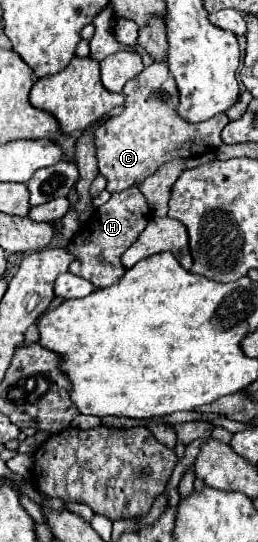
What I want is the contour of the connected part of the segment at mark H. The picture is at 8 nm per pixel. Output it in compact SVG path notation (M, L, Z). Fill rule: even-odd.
M132 185L130 189L124 189L120 193L114 193L108 199L108 203L96 209L90 223L68 241L66 249L74 255L74 261L68 271L82 279L88 279L94 287L110 287L118 283L126 271L124 265L120 263L120 255L144 231L146 219L148 219L148 207L146 207L146 199L138 191L138 185Z

